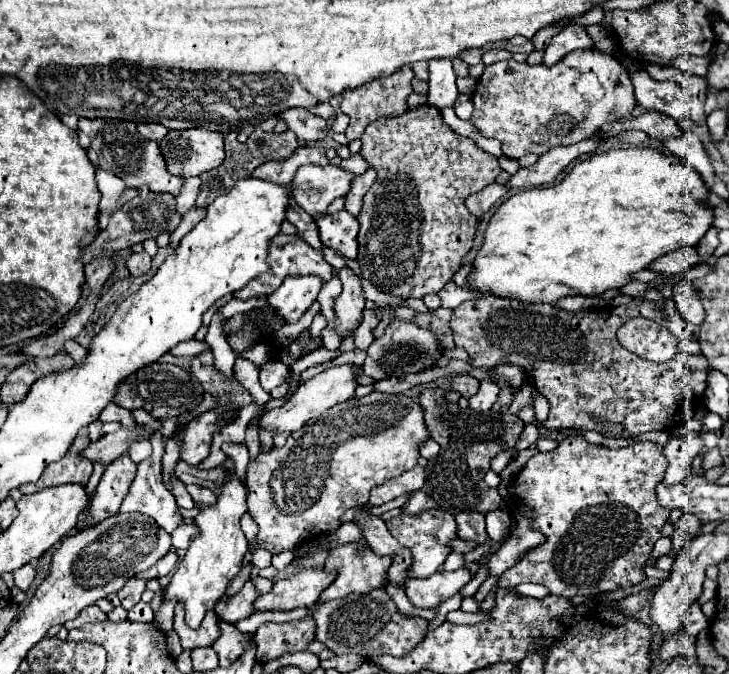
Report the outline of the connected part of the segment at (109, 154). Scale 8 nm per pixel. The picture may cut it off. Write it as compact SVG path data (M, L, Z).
M78 119L78 129L90 137L90 147L98 153L100 169L118 175L128 187L140 189L148 187L154 193L170 193L178 195L184 183L182 177L174 177L168 173L164 157L158 149L156 141L144 139L132 121L118 121L118 119Z

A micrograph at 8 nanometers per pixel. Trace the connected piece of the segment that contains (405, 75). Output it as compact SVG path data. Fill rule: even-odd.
M400 67L400 71L396 71L390 77L374 79L366 85L356 87L356 91L344 91L342 101L340 101L340 111L350 117L350 125L346 129L348 141L360 139L368 123L372 123L380 117L396 117L396 115L402 115L404 111L408 111L408 95L412 93L412 77L414 77L414 73L410 67Z

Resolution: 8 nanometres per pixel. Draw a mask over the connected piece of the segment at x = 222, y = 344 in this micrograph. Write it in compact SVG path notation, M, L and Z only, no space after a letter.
M219 308L214 313L208 327L208 335L206 335L206 343L210 345L212 353L214 353L214 367L224 373L226 377L232 375L232 367L234 367L234 361L240 356L230 345L228 341L224 339L222 335L222 317L220 317Z

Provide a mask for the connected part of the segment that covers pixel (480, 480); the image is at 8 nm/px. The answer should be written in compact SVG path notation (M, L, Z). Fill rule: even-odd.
M424 389L420 395L420 407L424 411L428 435L440 443L440 453L428 461L424 487L410 495L402 511L416 515L418 511L426 509L444 509L456 515L460 511L488 513L498 509L502 497L498 495L498 489L492 489L484 483L484 475L490 471L490 459L496 453L514 447L524 429L522 419L500 411L488 411L486 419L470 417L458 405L448 405L444 391L440 389Z

